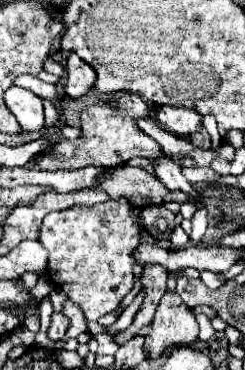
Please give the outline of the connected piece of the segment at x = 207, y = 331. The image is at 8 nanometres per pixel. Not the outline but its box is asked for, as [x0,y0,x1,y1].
[197,314,215,342]

